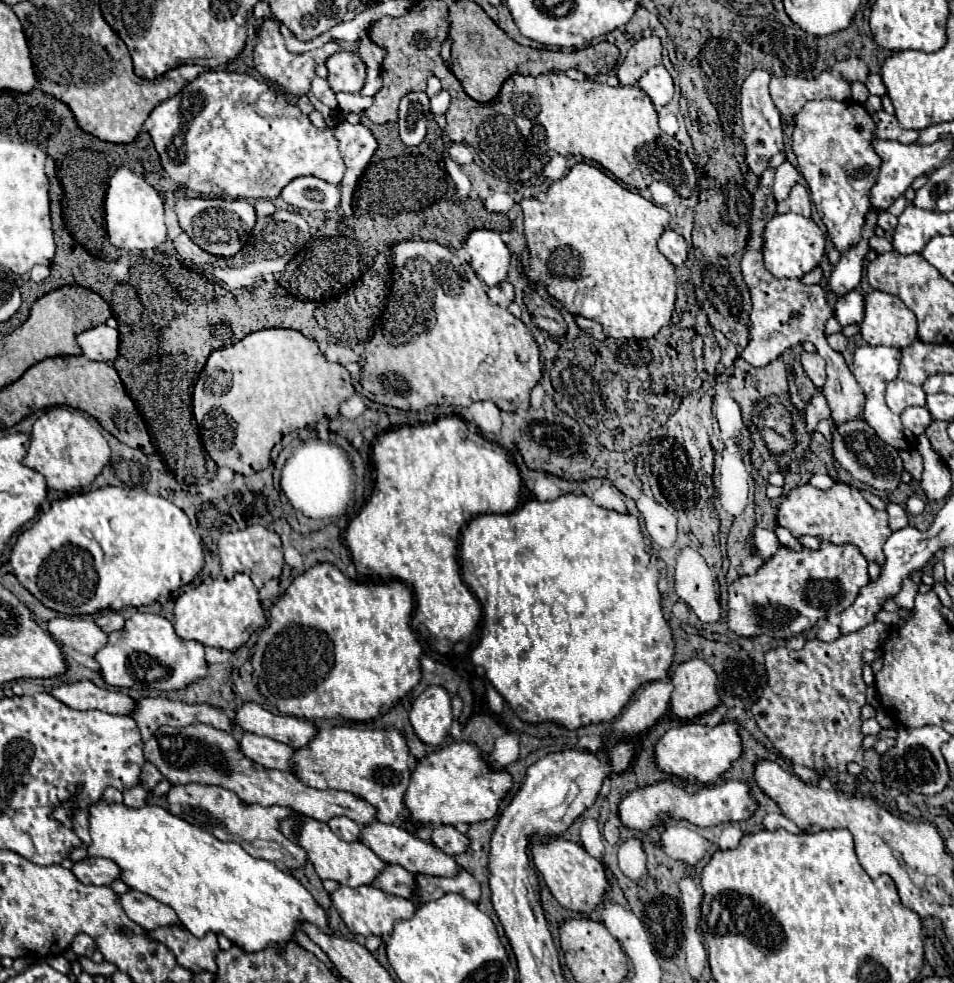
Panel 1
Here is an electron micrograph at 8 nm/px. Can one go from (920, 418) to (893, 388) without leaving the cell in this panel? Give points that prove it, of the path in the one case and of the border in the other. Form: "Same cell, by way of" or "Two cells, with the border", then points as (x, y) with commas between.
Two cells, with the border (900, 415), (901, 412), (905, 410), (905, 408), (910, 408), (911, 406), (926, 407)

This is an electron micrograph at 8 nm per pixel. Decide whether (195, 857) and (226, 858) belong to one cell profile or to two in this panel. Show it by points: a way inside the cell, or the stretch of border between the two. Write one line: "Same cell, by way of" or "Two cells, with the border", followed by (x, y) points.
Same cell, by way of (210, 856)

